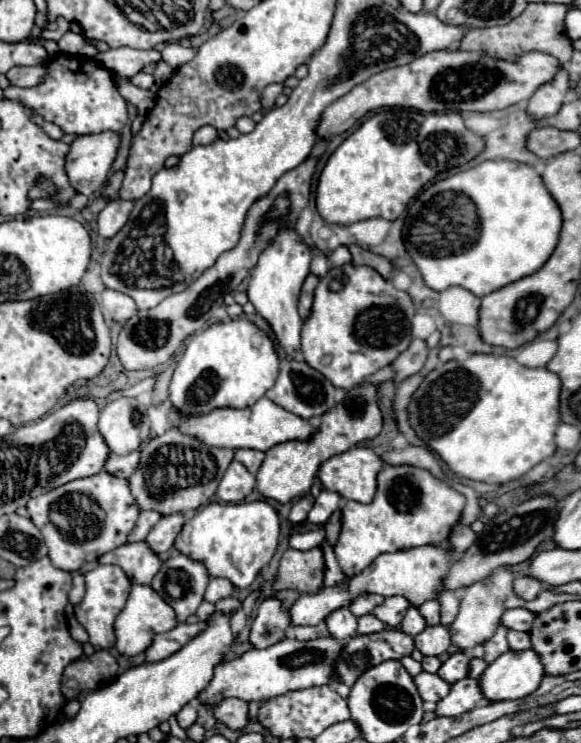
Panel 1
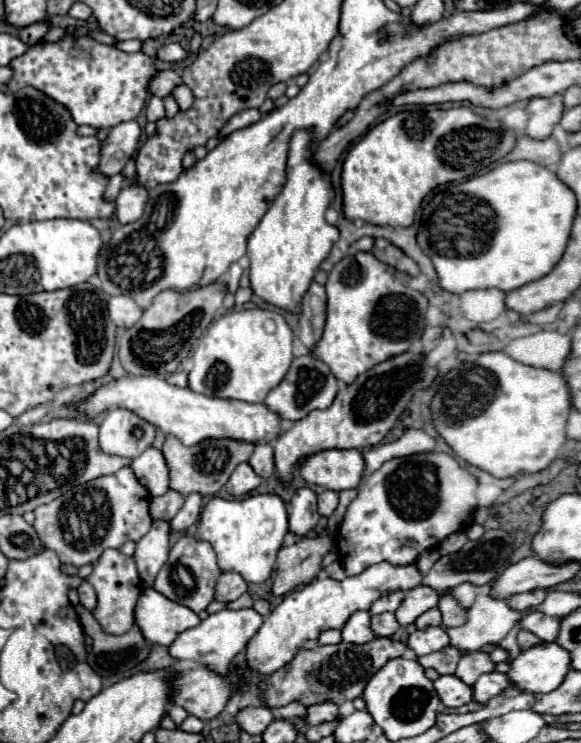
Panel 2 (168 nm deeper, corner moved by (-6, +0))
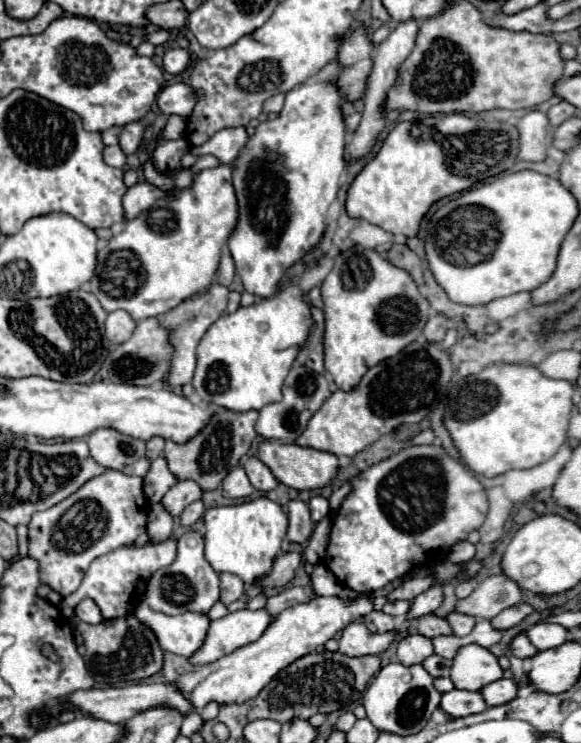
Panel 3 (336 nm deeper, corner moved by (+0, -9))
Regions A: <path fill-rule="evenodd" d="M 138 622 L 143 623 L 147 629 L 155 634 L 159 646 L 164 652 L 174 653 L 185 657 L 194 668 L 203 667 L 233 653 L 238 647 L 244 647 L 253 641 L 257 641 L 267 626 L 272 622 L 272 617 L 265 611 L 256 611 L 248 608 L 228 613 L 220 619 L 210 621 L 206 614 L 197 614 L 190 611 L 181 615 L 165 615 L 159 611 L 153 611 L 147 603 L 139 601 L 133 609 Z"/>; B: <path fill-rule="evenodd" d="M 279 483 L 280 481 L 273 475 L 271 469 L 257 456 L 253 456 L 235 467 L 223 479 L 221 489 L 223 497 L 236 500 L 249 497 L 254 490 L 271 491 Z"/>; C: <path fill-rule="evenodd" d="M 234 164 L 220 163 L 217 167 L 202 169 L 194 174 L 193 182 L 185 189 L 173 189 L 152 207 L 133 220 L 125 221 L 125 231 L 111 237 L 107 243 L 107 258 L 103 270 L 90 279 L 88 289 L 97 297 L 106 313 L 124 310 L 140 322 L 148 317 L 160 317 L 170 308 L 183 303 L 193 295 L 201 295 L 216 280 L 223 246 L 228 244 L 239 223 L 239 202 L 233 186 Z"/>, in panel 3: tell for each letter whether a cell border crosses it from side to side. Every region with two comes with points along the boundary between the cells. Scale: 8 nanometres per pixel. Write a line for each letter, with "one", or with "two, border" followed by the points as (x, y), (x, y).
A: two, border (211, 621), (202, 642), (187, 659)
B: two, border (240, 465), (246, 477), (254, 489)
C: one

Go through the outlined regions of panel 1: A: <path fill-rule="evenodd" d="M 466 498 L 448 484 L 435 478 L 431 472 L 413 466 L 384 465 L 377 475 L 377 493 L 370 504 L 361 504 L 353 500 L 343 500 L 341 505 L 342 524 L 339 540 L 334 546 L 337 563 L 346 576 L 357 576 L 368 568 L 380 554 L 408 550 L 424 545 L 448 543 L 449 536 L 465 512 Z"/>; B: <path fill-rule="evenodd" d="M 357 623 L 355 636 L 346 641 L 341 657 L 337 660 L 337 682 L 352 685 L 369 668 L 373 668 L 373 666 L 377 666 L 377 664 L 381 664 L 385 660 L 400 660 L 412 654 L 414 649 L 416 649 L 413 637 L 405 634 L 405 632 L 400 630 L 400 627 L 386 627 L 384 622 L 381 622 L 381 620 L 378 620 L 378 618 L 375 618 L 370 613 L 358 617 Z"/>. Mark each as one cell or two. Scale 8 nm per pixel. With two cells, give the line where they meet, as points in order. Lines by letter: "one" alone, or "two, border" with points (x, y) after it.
A: one
B: two, border (386, 627), (379, 631), (355, 636)

